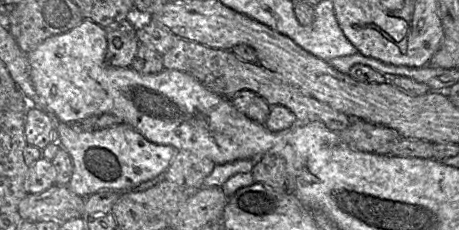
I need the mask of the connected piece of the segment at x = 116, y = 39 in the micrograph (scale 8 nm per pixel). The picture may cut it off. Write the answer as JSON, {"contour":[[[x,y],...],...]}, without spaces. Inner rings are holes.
{"contour":[[[127,19],[113,22],[103,28],[107,37],[106,63],[113,67],[129,67],[140,44],[137,30]]]}

